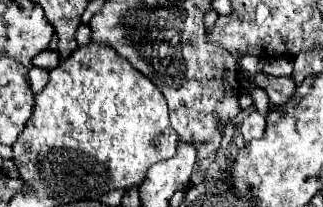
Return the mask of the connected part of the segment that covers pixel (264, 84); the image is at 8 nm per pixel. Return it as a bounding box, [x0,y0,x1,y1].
[254,72,296,106]

